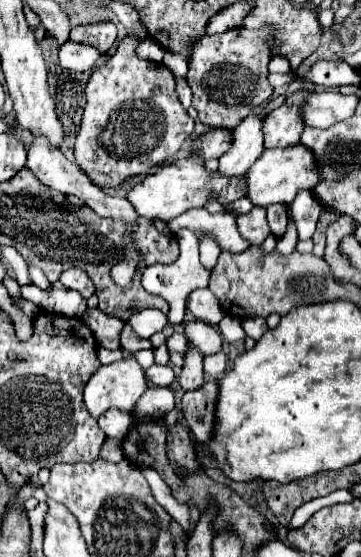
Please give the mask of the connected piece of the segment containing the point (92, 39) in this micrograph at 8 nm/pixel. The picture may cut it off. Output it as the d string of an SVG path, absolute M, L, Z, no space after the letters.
M95 22L87 26L75 26L71 30L71 40L93 44L95 48L99 48L101 54L105 54L111 48L115 38L117 38L117 26L113 22Z

